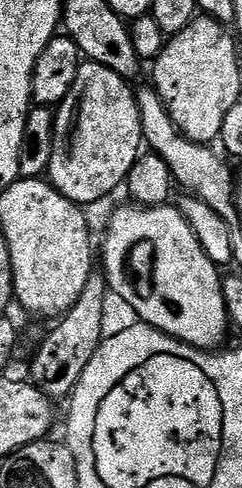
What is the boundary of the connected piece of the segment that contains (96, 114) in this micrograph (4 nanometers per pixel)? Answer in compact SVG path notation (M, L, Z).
M80 61L69 96L55 110L53 154L46 173L51 185L76 206L88 208L126 183L144 146L132 83L105 64Z

